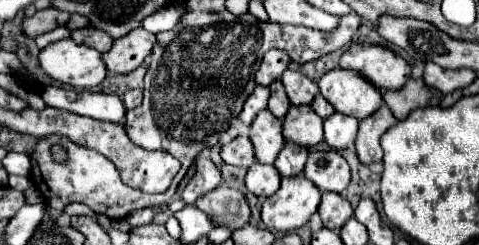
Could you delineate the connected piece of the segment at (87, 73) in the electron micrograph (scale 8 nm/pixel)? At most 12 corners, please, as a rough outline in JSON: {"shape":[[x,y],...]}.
{"shape":[[71,38],[39,52],[43,72],[75,90],[103,82],[101,54]]}

